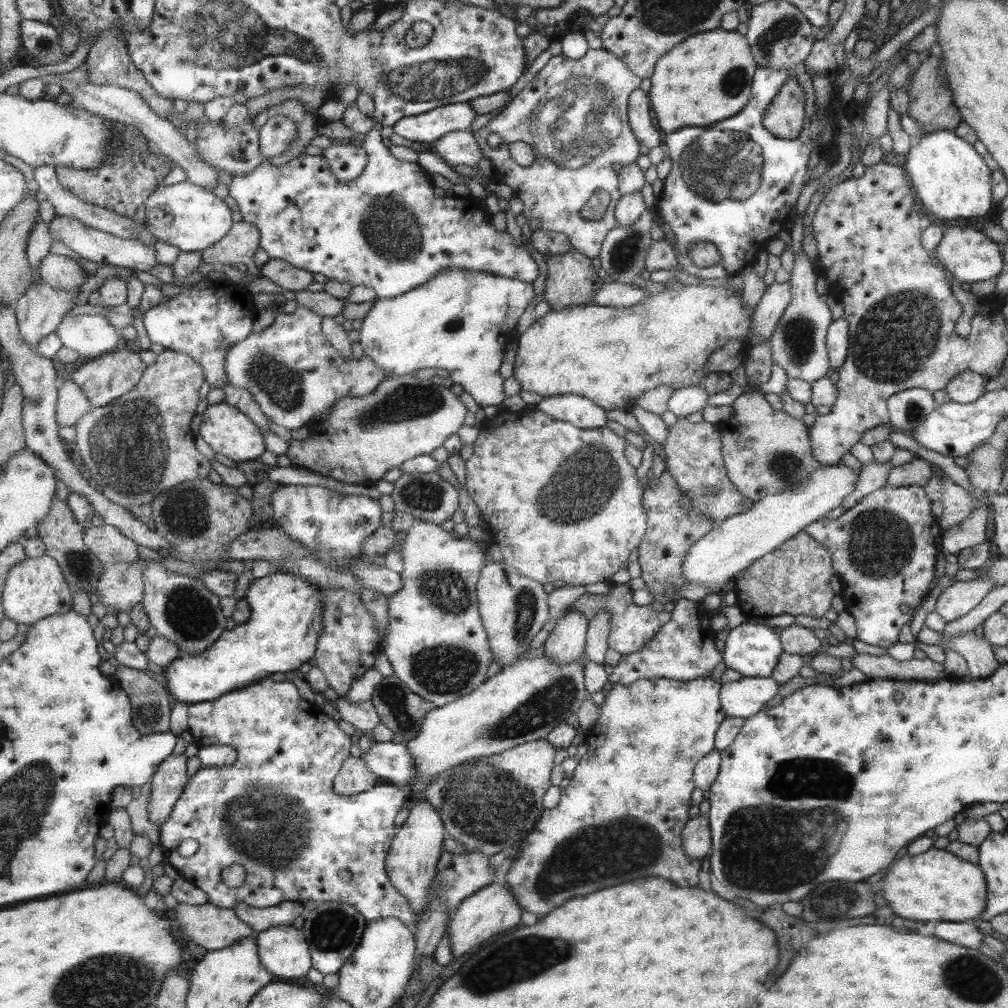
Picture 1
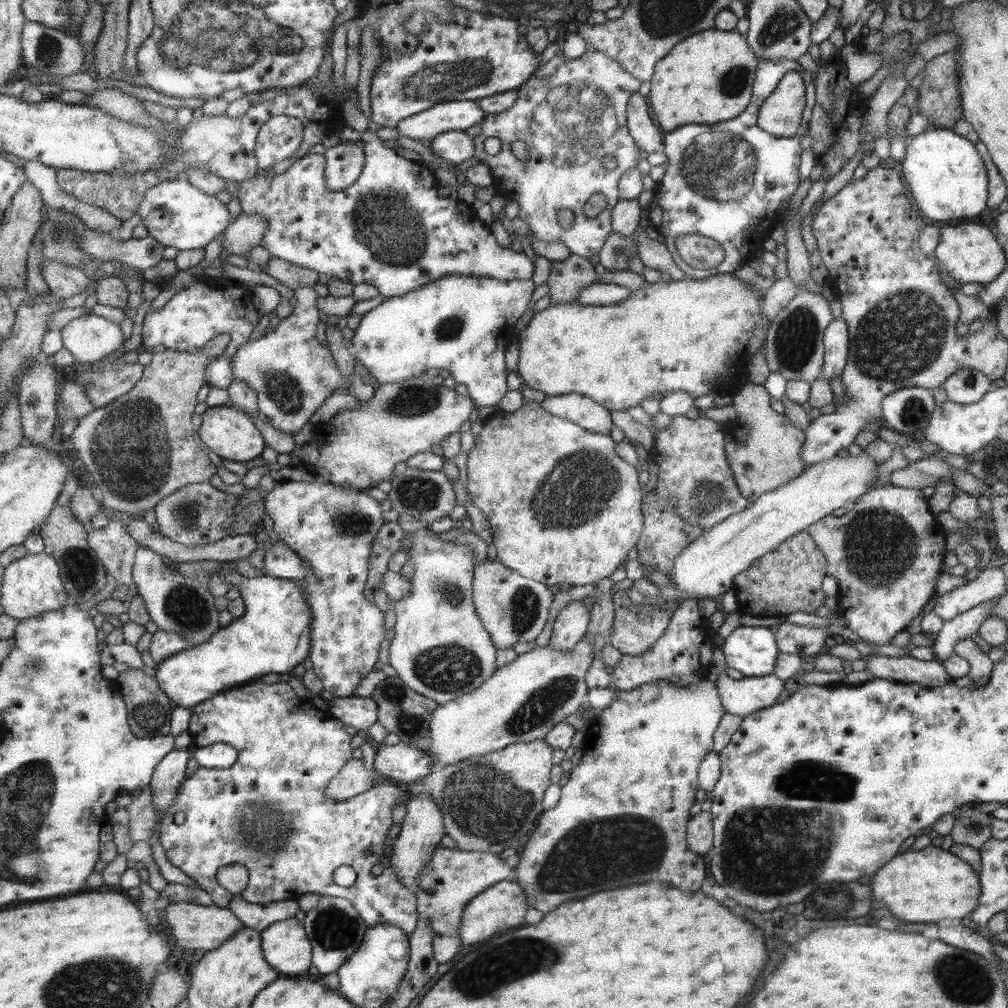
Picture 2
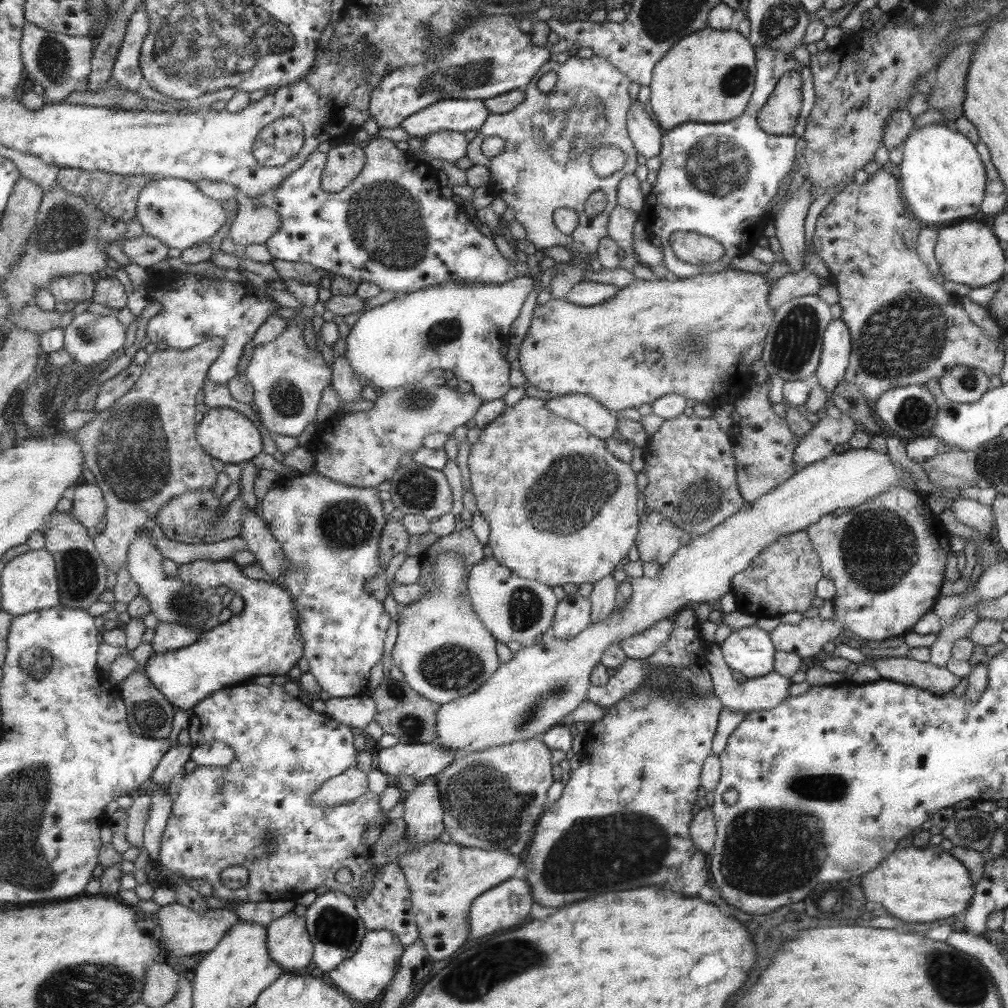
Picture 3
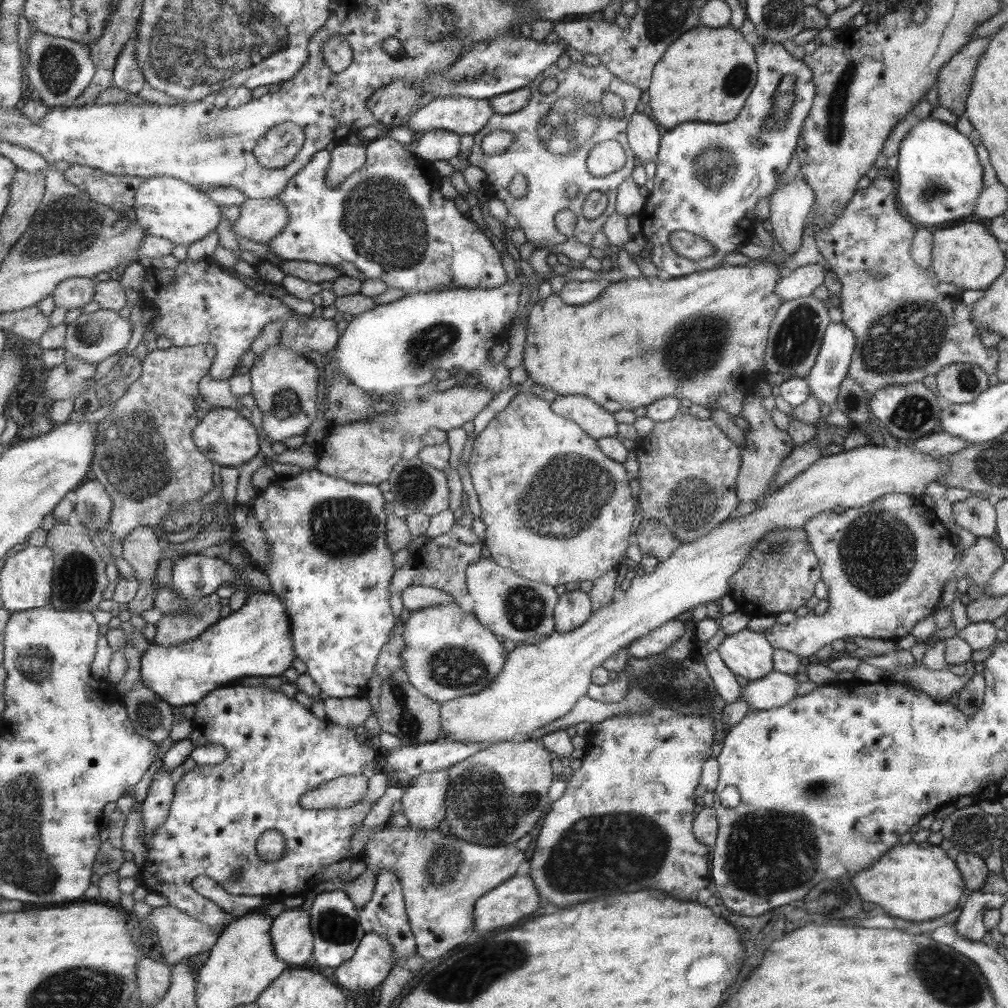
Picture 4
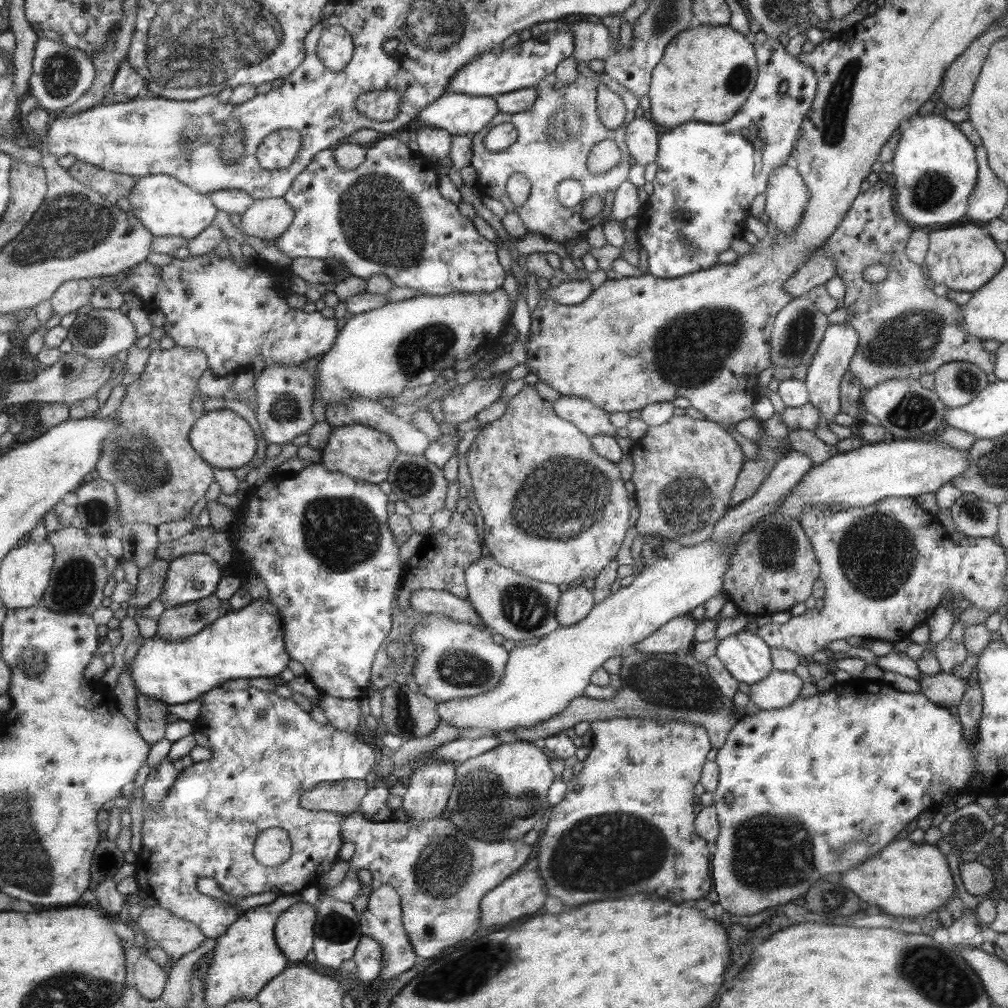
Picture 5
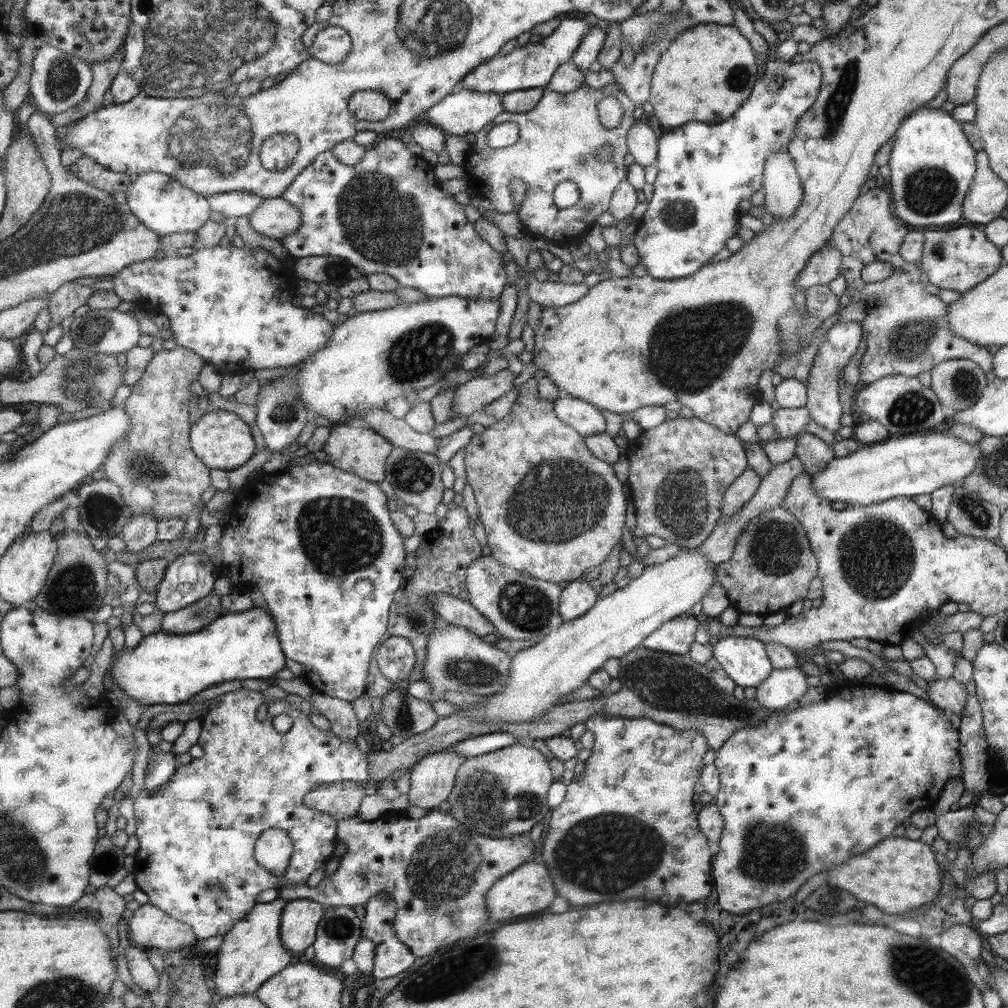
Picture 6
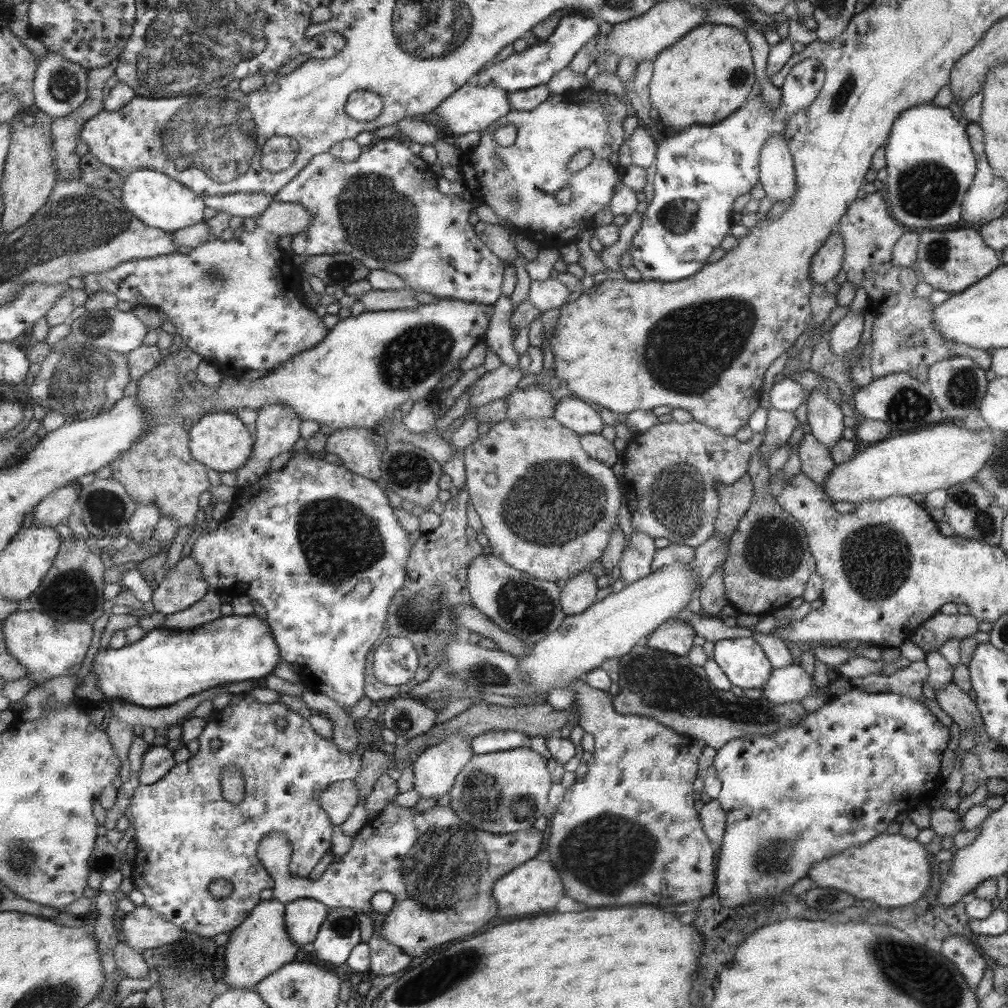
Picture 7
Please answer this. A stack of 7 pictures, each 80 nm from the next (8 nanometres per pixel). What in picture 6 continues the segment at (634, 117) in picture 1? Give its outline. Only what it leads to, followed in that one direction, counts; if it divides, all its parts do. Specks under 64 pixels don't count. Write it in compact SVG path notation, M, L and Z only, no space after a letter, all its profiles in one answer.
M635 121L627 132L627 148L633 156L633 162L645 167L656 162L657 136L647 125Z

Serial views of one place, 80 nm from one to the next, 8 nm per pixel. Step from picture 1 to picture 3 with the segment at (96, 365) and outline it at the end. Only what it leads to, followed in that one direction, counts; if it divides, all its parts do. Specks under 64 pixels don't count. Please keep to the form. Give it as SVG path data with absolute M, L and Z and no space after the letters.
M131 362L120 373L113 378L101 383L99 387L99 396L97 396L96 411L107 410L111 408L119 398L125 396L142 377L144 367Z

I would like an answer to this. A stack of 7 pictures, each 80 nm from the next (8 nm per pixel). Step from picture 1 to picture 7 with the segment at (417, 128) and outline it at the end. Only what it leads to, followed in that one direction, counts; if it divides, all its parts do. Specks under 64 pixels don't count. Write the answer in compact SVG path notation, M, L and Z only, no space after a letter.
M465 83L461 88L458 88L453 95L439 103L434 108L433 114L437 118L441 118L441 122L445 124L445 134L462 135L469 132L481 132L485 129L490 129L510 111L509 99L507 92L498 85L490 84L489 86L482 86Z

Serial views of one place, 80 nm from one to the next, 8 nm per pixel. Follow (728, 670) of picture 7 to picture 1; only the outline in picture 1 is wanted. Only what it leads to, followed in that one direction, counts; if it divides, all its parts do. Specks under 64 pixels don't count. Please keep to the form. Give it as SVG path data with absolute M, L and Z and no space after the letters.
M748 620L729 631L723 646L723 666L735 670L741 677L767 678L773 674L784 650L781 637L771 627Z

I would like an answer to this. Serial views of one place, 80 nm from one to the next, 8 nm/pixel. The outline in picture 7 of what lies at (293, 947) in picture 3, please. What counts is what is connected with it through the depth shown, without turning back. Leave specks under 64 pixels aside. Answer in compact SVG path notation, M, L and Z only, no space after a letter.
M311 897L286 903L286 929L299 946L314 943L330 909Z

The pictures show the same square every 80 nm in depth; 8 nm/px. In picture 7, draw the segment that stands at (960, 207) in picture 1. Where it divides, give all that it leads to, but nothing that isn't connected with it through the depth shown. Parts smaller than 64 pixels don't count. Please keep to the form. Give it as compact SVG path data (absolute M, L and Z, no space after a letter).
M930 103L903 111L885 142L887 202L895 220L906 227L935 228L959 220L963 194L974 180L976 155L971 150L965 123L955 119L947 107Z

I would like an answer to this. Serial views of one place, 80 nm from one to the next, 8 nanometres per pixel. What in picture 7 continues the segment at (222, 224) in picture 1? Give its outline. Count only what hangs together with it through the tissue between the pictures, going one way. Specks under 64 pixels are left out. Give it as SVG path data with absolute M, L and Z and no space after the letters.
M155 169L132 172L127 175L125 186L120 190L123 206L130 208L135 216L153 228L174 233L205 221L206 199L167 173Z

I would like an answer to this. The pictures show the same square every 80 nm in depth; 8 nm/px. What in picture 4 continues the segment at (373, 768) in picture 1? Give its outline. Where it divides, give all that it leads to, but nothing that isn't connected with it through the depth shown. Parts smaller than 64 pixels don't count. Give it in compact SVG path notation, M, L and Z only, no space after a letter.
M438 737L437 741L413 744L387 751L385 766L389 770L405 772L409 778L423 773L448 770L483 749L477 743L459 743L451 738Z

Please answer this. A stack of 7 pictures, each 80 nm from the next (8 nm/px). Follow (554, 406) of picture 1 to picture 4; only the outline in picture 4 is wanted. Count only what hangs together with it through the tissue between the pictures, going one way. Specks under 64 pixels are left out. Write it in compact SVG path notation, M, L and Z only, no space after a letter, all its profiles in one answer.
M557 395L549 406L558 416L574 421L596 441L599 438L617 436L618 422L613 419L611 413L595 405L585 396Z

